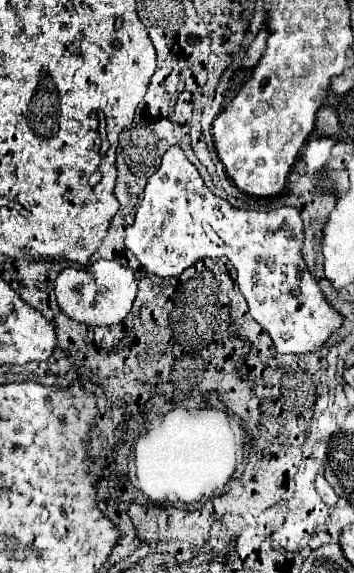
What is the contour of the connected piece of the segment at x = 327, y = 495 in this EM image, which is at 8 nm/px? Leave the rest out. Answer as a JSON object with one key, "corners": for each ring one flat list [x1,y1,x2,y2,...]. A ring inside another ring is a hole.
{"corners":[[316,476,316,492,320,494,320,498,328,504,328,506,336,506,336,502,338,502,338,496,336,496,336,492,332,490,332,486,326,482,326,478,324,476]]}

